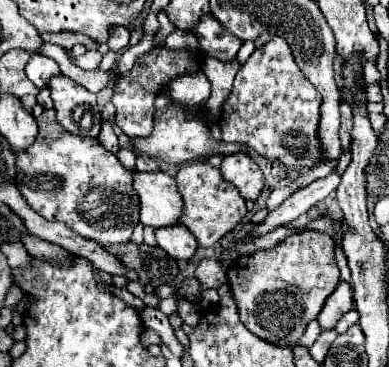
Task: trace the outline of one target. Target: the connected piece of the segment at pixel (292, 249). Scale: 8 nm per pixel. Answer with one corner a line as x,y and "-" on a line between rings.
305,230
287,236
277,248
239,256
227,268
229,286
239,306
241,322
275,346
295,346
305,326
317,318
325,300
339,284
334,242
327,233

